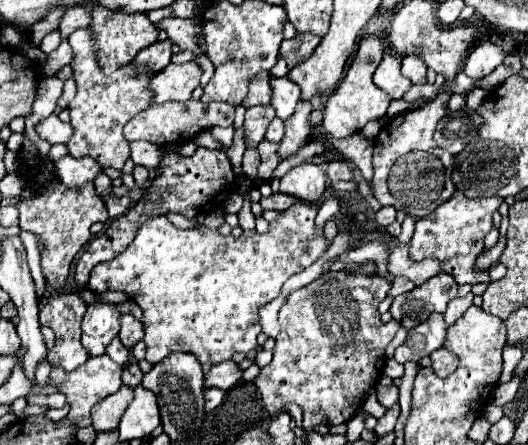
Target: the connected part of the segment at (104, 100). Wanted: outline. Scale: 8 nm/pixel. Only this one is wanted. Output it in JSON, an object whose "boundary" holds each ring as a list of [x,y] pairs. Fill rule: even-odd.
{"boundary":[[[88,28],[76,30],[70,36],[70,46],[74,50],[74,62],[70,64],[74,70],[74,80],[78,84],[76,98],[70,102],[70,118],[74,134],[68,140],[68,154],[74,158],[90,156],[102,168],[116,168],[122,170],[124,162],[130,158],[130,144],[122,134],[124,124],[146,110],[152,102],[152,94],[148,90],[150,74],[134,74],[132,66],[126,64],[120,70],[104,76],[98,62],[94,60],[94,38]]]}

